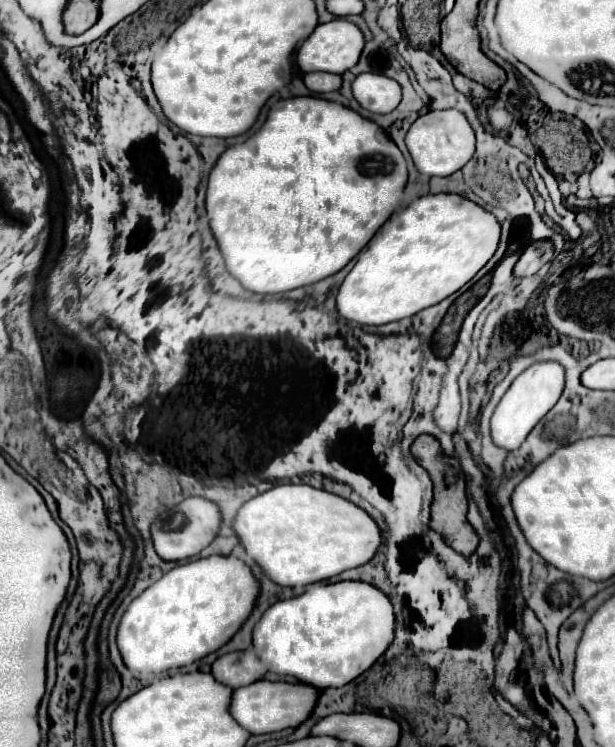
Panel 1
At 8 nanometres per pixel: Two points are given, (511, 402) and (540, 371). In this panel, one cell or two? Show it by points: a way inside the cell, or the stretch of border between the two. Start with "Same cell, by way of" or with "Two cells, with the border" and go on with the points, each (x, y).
Same cell, by way of (530, 391)

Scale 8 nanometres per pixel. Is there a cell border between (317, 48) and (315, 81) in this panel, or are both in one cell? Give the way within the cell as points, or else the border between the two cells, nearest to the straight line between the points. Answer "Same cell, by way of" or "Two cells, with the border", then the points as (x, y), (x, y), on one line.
Two cells, with the border (302, 73), (321, 71), (341, 75)

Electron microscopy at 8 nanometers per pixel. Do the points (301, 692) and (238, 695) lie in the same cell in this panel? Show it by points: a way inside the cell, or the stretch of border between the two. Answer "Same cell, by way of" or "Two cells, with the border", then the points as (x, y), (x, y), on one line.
Same cell, by way of (270, 688)

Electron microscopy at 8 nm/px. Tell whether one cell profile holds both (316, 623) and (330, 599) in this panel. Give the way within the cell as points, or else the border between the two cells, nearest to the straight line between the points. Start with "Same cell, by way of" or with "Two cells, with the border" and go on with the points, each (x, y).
Same cell, by way of (314, 616)

